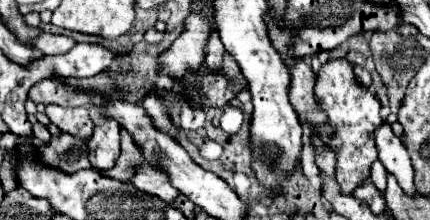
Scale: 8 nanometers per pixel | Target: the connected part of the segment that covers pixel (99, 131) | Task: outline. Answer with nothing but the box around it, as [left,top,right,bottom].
[88,105,120,171]

